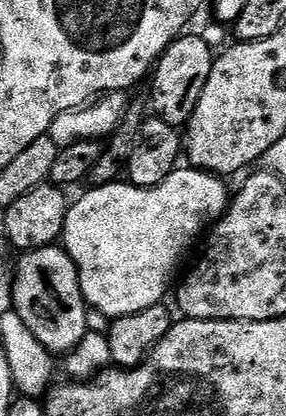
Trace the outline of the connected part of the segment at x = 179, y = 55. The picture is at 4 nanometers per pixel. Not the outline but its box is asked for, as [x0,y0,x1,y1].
[150,36,214,128]

